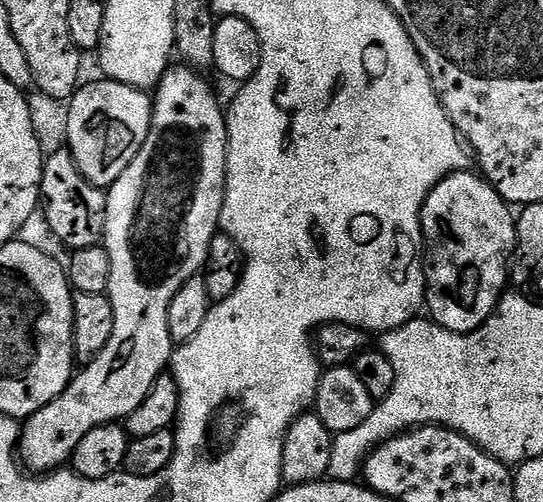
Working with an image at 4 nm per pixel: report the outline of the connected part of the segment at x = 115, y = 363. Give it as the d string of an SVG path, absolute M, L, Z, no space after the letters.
M187 66L179 67L169 67L167 69L169 72L164 77L162 77L163 75L159 77L159 80L161 79L160 89L154 92L152 125L148 131L146 142L142 146L142 150L138 150L134 162L130 162L130 166L126 166L126 170L120 175L118 182L114 182L111 188L107 189L106 230L104 231L102 246L110 254L110 266L112 267L106 295L109 302L114 306L114 314L116 315L114 334L110 334L110 342L106 342L106 350L102 350L102 354L98 354L96 360L91 360L90 363L83 365L73 375L72 381L66 386L66 390L62 394L58 394L58 398L54 402L50 402L42 410L38 410L33 416L27 417L23 421L18 445L18 460L29 473L47 474L63 469L71 461L78 442L82 442L82 438L86 438L86 434L90 434L90 430L94 430L103 424L127 421L128 416L134 414L134 410L138 410L142 398L146 398L146 394L150 394L150 386L154 386L154 382L166 371L172 358L174 345L170 338L170 326L168 325L170 302L174 302L174 294L178 294L178 290L182 290L184 283L192 276L197 275L207 265L208 251L212 249L212 240L217 236L220 228L220 215L222 214L222 202L224 201L224 183L226 182L226 166L228 165L228 122L225 109L222 104L220 108L215 94L212 93L211 86L200 77L203 75L197 69Z

